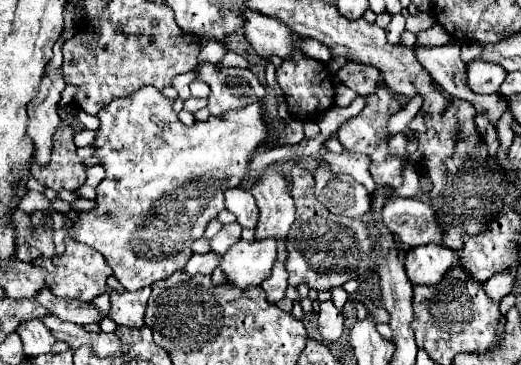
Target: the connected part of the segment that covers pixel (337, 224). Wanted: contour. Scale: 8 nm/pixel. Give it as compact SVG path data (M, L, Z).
M295 163L291 167L291 197L295 199L297 217L287 235L289 285L297 287L301 283L307 283L313 291L327 291L333 287L341 287L351 279L363 277L363 273L373 263L369 223L365 223L363 219L329 213L315 197L313 175L303 167L303 163Z

